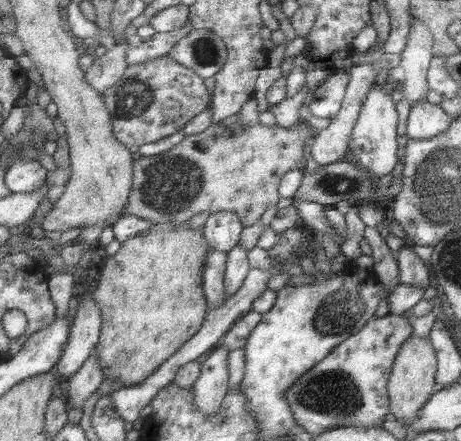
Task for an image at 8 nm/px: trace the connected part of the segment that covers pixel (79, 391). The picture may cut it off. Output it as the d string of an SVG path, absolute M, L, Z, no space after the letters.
M96 347L82 368L69 379L66 402L69 410L83 408L85 401L89 400L89 396L101 386L101 382L104 380L101 369L103 368L99 366Z

